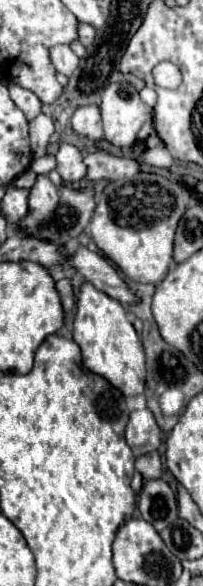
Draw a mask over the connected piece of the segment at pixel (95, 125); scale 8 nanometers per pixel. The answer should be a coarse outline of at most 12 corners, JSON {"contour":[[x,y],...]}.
{"contour":[[97,106],[79,108],[71,118],[87,152],[103,140]]}

